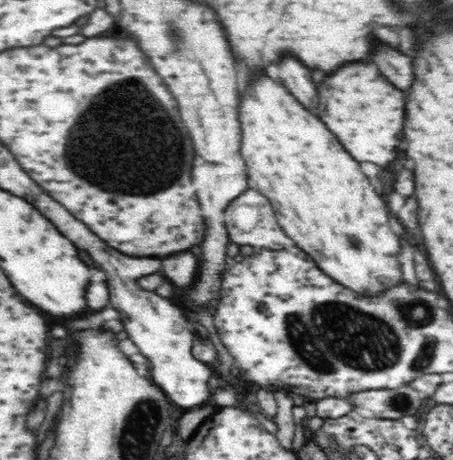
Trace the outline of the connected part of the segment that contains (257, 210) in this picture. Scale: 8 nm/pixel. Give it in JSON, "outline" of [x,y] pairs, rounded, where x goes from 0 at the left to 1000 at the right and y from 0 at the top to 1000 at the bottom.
{"outline":[[[545,413],[525,426],[523,435],[514,435],[506,452],[497,452],[497,500],[506,504],[510,530],[528,530],[528,535],[611,543],[611,539],[629,539],[642,526],[616,496],[598,439],[567,413]]]}

